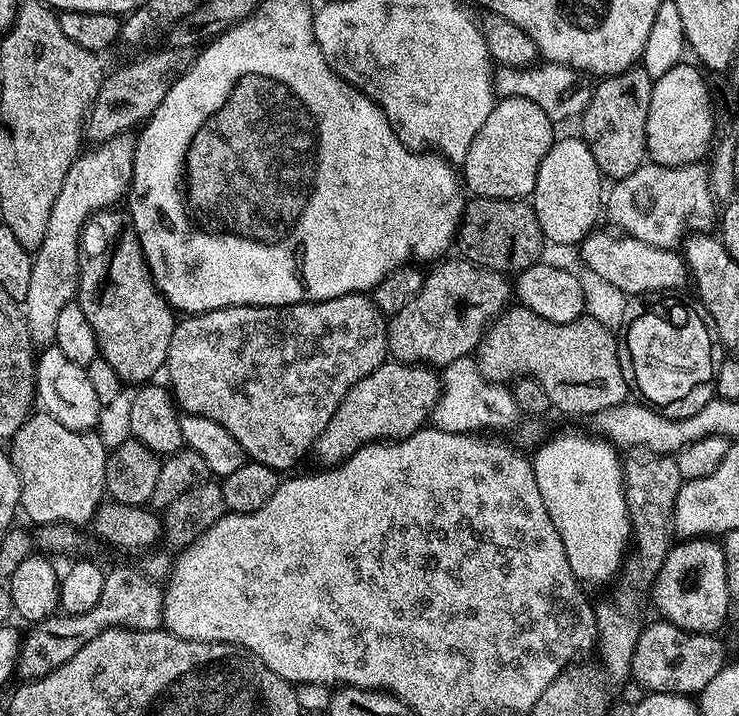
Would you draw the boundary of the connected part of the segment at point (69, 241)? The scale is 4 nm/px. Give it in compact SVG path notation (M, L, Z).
M128 134L101 140L89 152L88 149L81 151L70 166L66 182L62 182L62 194L54 198L54 210L50 210L50 222L46 225L46 238L42 238L42 246L34 249L30 290L26 290L26 298L22 302L33 345L53 343L58 313L75 301L80 281L80 231L93 213L119 205L127 197L132 185L133 147L133 137Z

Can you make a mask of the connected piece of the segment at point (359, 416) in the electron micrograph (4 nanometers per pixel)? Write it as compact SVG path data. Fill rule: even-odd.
M389 359L380 364L378 370L350 386L338 410L334 410L330 426L322 430L320 439L316 441L315 455L320 455L325 465L335 466L353 456L365 444L402 440L414 434L429 423L441 389L442 380L435 367Z

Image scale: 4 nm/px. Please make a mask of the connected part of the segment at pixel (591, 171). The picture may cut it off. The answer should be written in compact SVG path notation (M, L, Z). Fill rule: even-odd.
M581 137L557 139L553 143L539 167L535 190L530 197L539 228L549 243L573 247L597 227L604 206L602 182L600 168Z

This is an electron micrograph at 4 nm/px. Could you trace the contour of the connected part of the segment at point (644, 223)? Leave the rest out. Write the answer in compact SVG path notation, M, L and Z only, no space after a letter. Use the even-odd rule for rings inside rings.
M646 162L634 174L615 181L606 192L606 216L613 220L615 227L621 233L638 238L650 246L675 249L693 230L704 230L708 223L713 223L712 188L708 185L708 176L704 173L703 163L687 164L685 168L662 168L651 162Z

